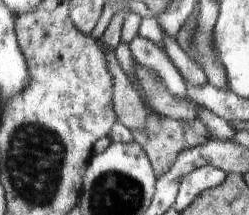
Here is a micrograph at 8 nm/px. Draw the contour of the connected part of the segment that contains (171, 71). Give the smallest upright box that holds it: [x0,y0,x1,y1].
[129,34,189,100]

